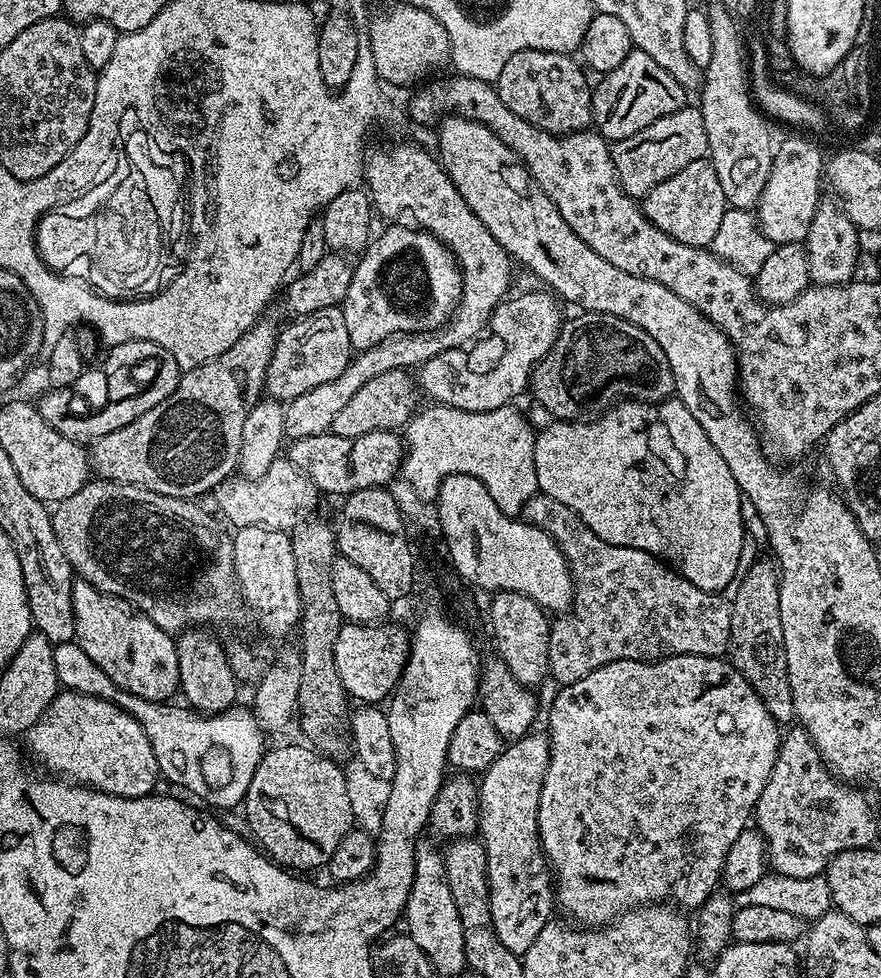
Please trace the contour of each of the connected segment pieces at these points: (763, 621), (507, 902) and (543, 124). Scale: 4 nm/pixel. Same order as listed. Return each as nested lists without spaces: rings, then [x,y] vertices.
[[[775,559],[756,560],[743,573],[742,579],[735,585],[736,597],[731,597],[730,607],[732,617],[730,618],[730,663],[738,669],[750,682],[750,686],[762,698],[766,710],[777,722],[792,720],[792,691],[790,690],[790,678],[788,677],[788,667],[786,666],[786,650],[784,649],[784,639],[782,638],[782,618],[780,617],[780,574]]]
[[[536,731],[513,739],[478,780],[478,836],[486,850],[490,918],[494,922],[494,934],[498,934],[498,942],[521,958],[526,950],[530,950],[530,946],[534,946],[534,938],[538,938],[538,934],[542,934],[542,930],[553,919],[554,909],[554,873],[544,857],[538,834],[538,806],[542,782],[546,778],[546,766],[550,762],[550,742],[547,731]]]
[[[522,50],[514,54],[494,81],[498,98],[502,98],[518,118],[555,136],[591,129],[593,85],[584,77],[585,69],[572,59],[571,55],[546,50]]]

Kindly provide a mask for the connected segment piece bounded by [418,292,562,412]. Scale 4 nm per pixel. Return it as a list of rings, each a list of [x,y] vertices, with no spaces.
[[[524,292],[521,296],[512,294],[501,300],[488,320],[487,334],[481,335],[471,347],[451,348],[442,354],[434,354],[434,358],[420,365],[419,391],[423,395],[425,392],[430,398],[429,401],[471,412],[498,410],[511,405],[515,401],[512,400],[515,396],[520,396],[523,392],[525,395],[530,388],[532,369],[548,353],[550,346],[554,346],[556,336],[560,332],[562,315],[560,316],[559,306],[561,305],[551,295],[548,296],[543,296],[540,292]]]

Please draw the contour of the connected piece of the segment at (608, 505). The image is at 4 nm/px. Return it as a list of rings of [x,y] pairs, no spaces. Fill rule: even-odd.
[[[669,398],[659,402],[643,400],[620,402],[595,418],[581,418],[574,421],[556,420],[536,432],[534,470],[538,474],[539,491],[545,496],[562,502],[562,506],[570,506],[570,510],[574,510],[574,514],[578,514],[578,518],[582,518],[582,522],[586,522],[586,526],[590,526],[590,530],[594,534],[598,534],[598,538],[602,538],[614,546],[626,546],[648,552],[651,556],[657,556],[668,567],[676,569],[680,575],[690,582],[694,582],[694,586],[698,586],[698,590],[720,594],[725,591],[723,588],[728,583],[731,585],[737,579],[738,573],[741,571],[740,555],[744,552],[744,512],[740,509],[742,493],[740,487],[734,482],[734,474],[730,474],[730,466],[726,466],[726,462],[722,462],[722,454],[718,454],[718,450],[714,450],[710,438],[706,438],[706,430],[702,430],[702,426],[698,426],[694,414],[690,414],[690,410],[686,410],[686,406],[678,398]]]

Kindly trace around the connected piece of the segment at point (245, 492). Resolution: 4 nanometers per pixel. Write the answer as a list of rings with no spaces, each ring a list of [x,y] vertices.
[[[277,458],[273,464],[268,467],[266,474],[255,477],[251,480],[248,478],[229,478],[223,480],[214,490],[216,504],[220,507],[220,512],[226,519],[232,523],[233,529],[245,528],[246,526],[262,526],[270,530],[279,532],[288,532],[296,527],[301,520],[305,519],[316,508],[316,496],[318,490],[314,482],[310,482],[303,474],[293,466],[286,458]]]

